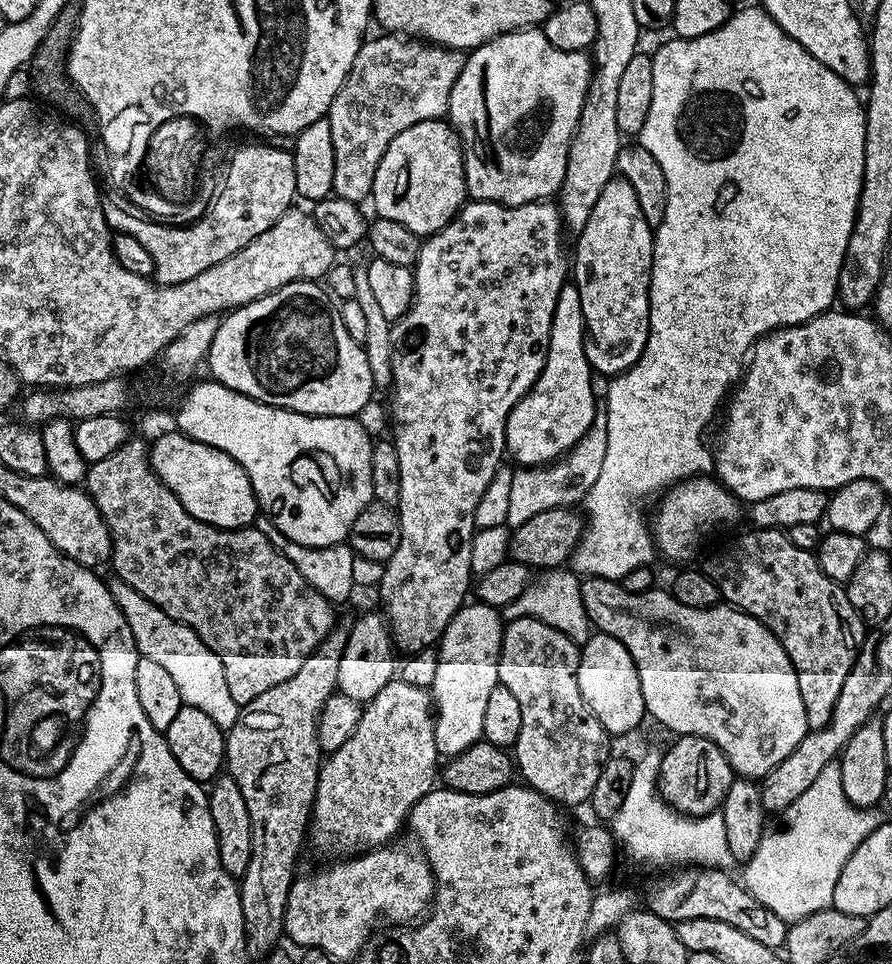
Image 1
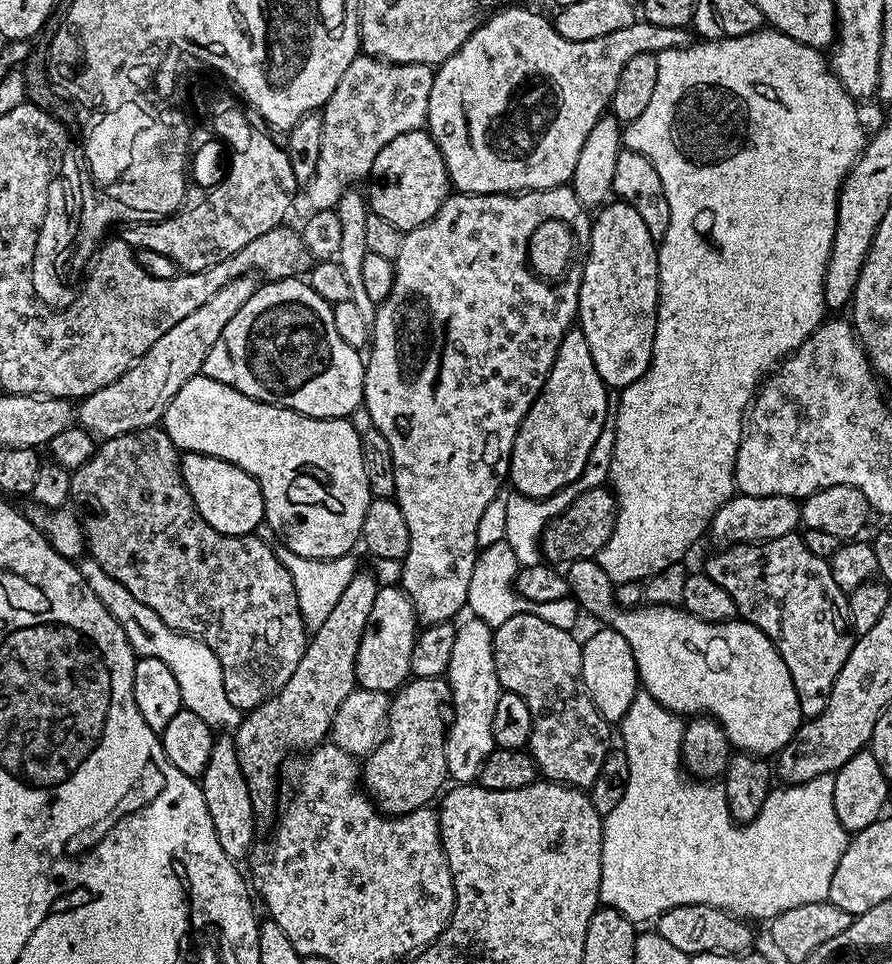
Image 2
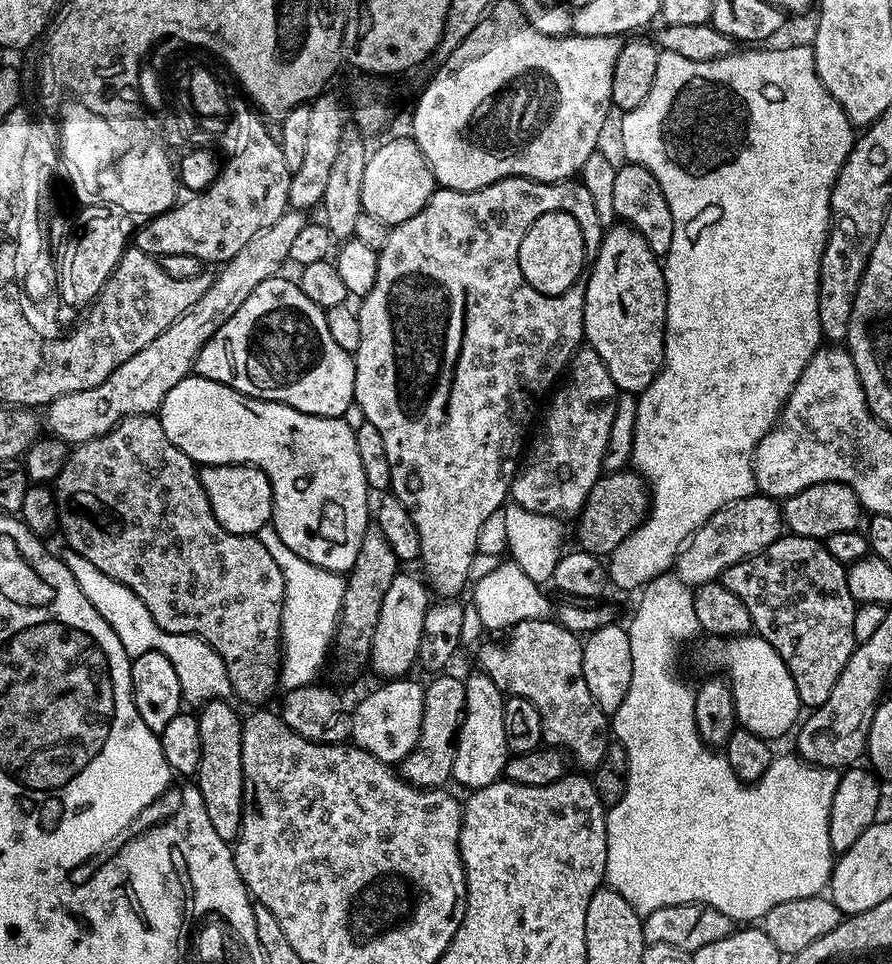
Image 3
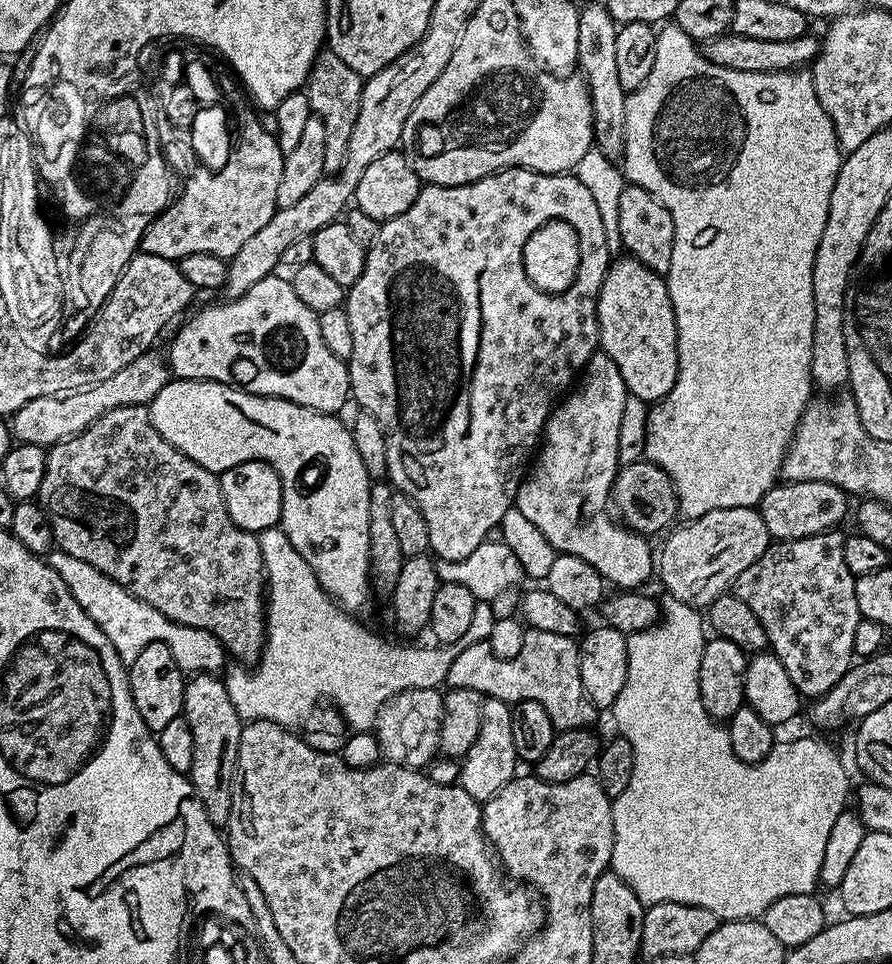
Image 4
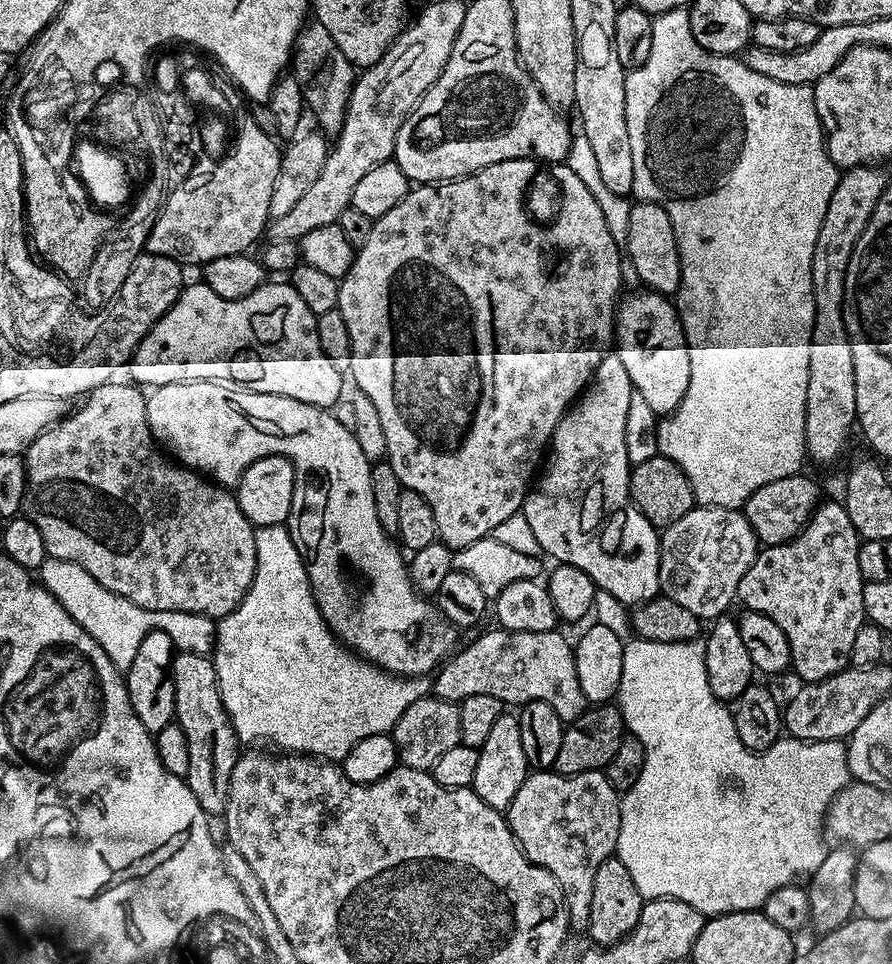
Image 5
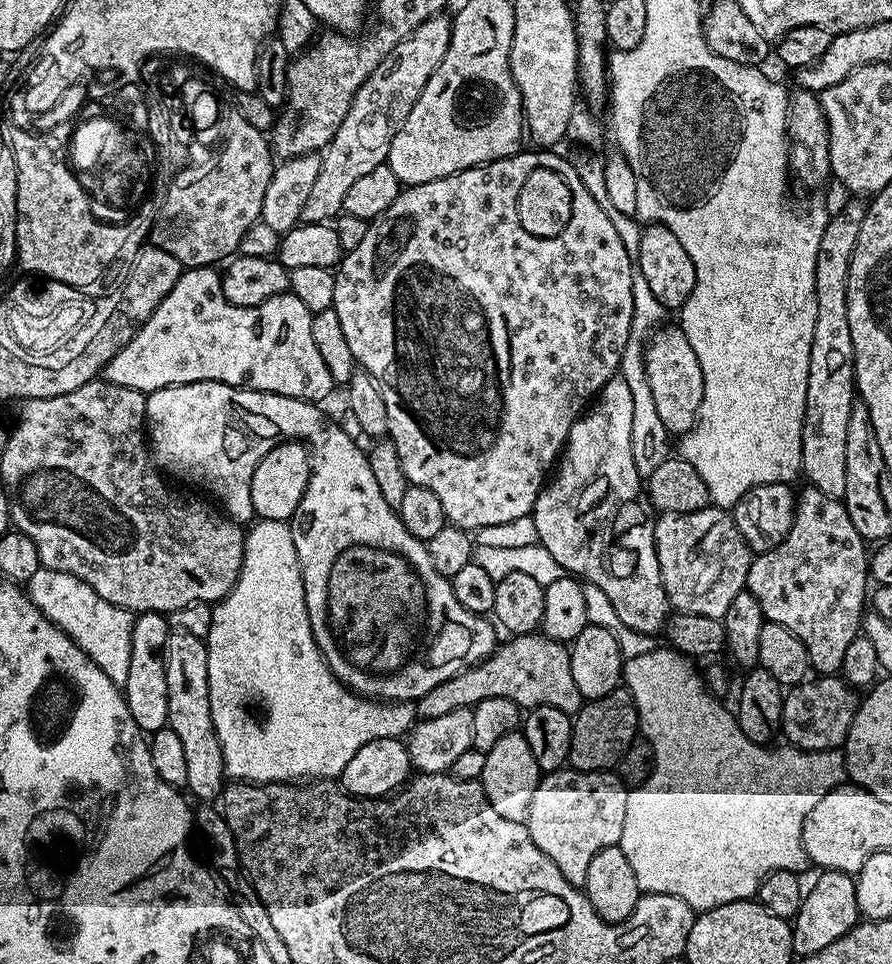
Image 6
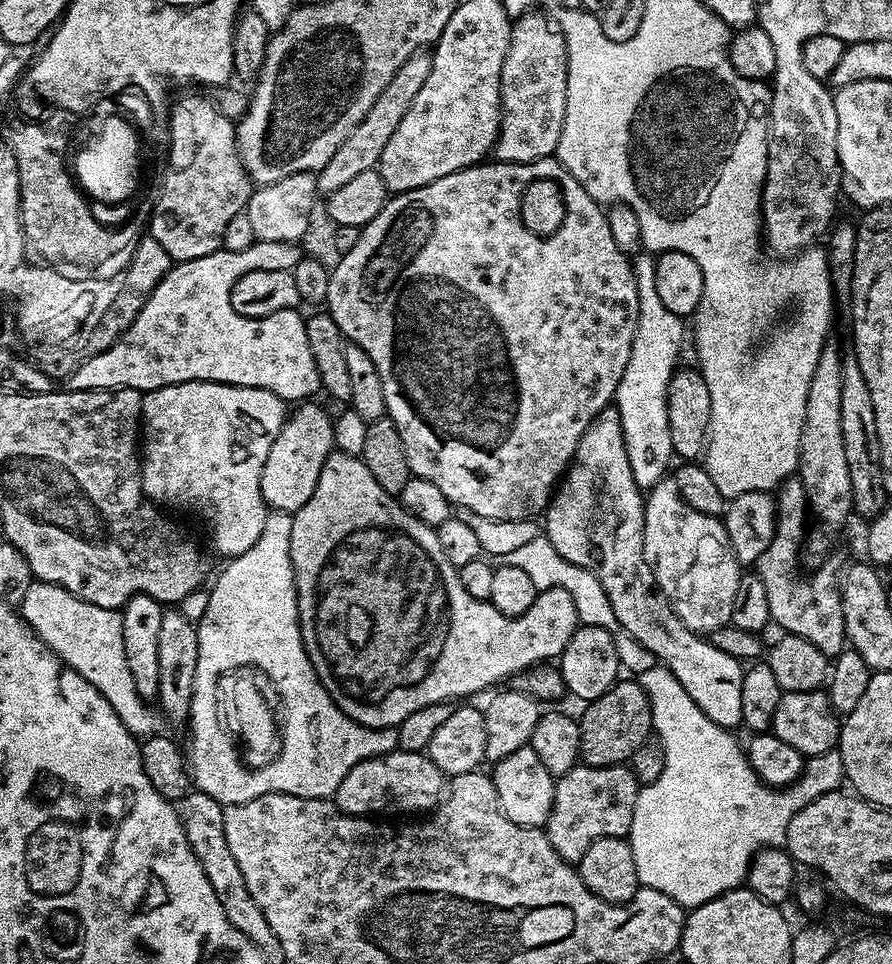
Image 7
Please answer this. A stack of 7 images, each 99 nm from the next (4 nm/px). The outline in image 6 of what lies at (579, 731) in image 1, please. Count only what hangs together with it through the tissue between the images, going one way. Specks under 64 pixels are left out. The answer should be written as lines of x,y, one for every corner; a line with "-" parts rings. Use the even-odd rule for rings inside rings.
543,634
513,635
506,640
485,660
454,674
454,678
446,678
446,682
438,682
430,694
415,701
417,717
420,720
438,718
454,710
472,708
486,698
510,698
510,702
520,705
524,710
554,706
569,714
580,711
585,698
570,671
570,651
561,641
551,640

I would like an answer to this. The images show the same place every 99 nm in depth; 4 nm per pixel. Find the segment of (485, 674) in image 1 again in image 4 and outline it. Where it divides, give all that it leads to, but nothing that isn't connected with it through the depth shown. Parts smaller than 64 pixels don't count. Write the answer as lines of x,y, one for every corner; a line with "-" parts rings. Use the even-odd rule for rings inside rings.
485,699
482,706
481,725
478,726
478,738
474,738
474,746
462,757
458,783
470,794
470,798
486,801
502,786
506,786
517,775
518,757
514,750
514,726
512,725
512,708
504,700

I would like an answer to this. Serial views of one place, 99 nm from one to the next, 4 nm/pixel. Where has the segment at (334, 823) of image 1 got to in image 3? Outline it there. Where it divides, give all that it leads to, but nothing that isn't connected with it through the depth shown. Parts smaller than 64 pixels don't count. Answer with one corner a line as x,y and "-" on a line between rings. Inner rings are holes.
436,674
431,677
432,681
427,681
424,690
422,730
416,749
398,765
400,775
416,788
439,788
452,780
456,738
460,731
460,723
464,721
466,686
461,677
448,675

